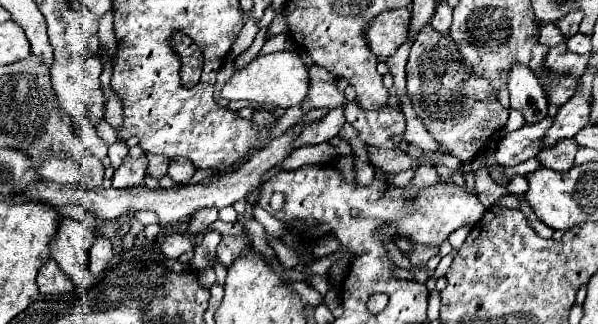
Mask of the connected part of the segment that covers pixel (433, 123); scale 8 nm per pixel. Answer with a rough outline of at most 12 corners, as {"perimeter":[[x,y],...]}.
{"perimeter":[[431,24],[407,60],[425,130],[461,162],[507,124],[491,80]]}

